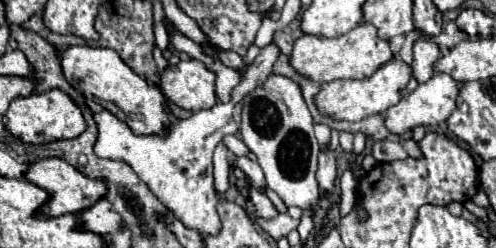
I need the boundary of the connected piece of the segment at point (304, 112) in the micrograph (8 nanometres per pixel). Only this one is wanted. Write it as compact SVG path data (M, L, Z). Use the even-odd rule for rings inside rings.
M270 74L262 88L256 88L244 96L242 106L242 142L258 156L258 164L264 170L266 186L274 190L286 206L318 208L318 182L314 178L318 140L314 136L314 120L302 98L302 88L292 78Z

